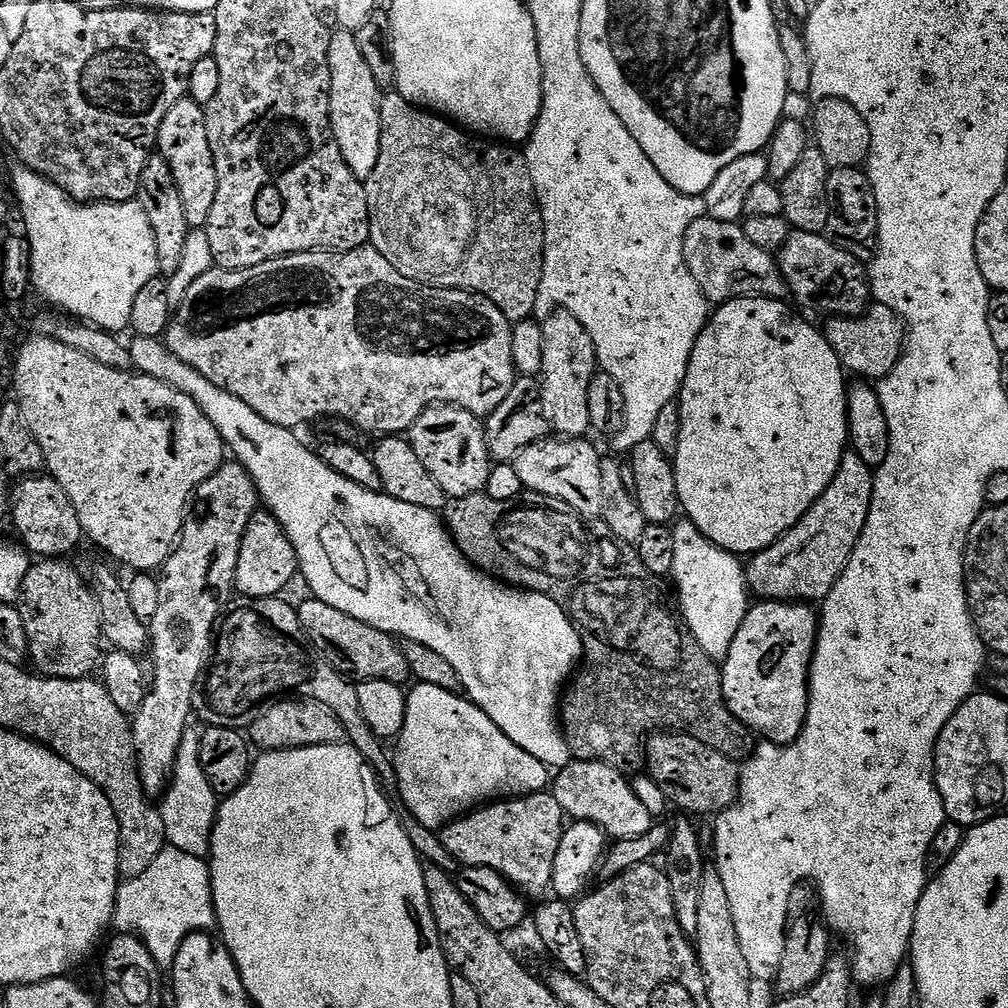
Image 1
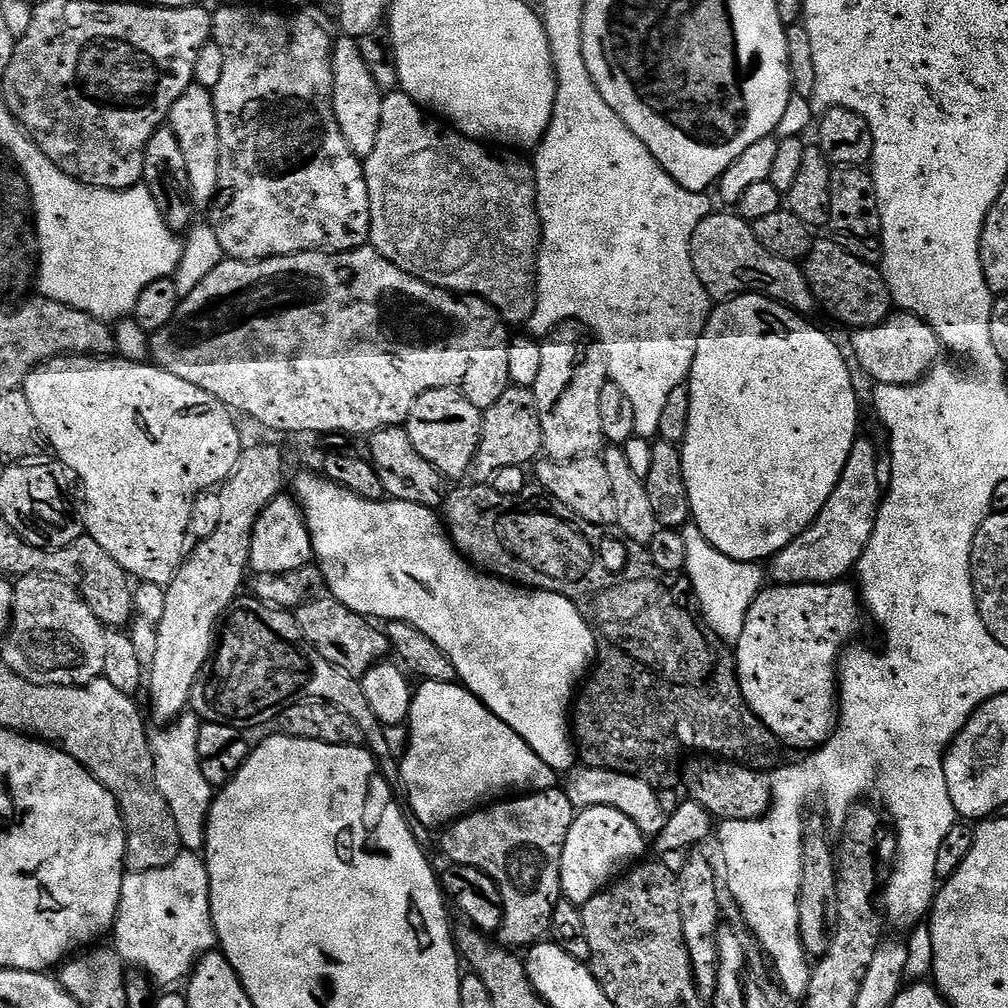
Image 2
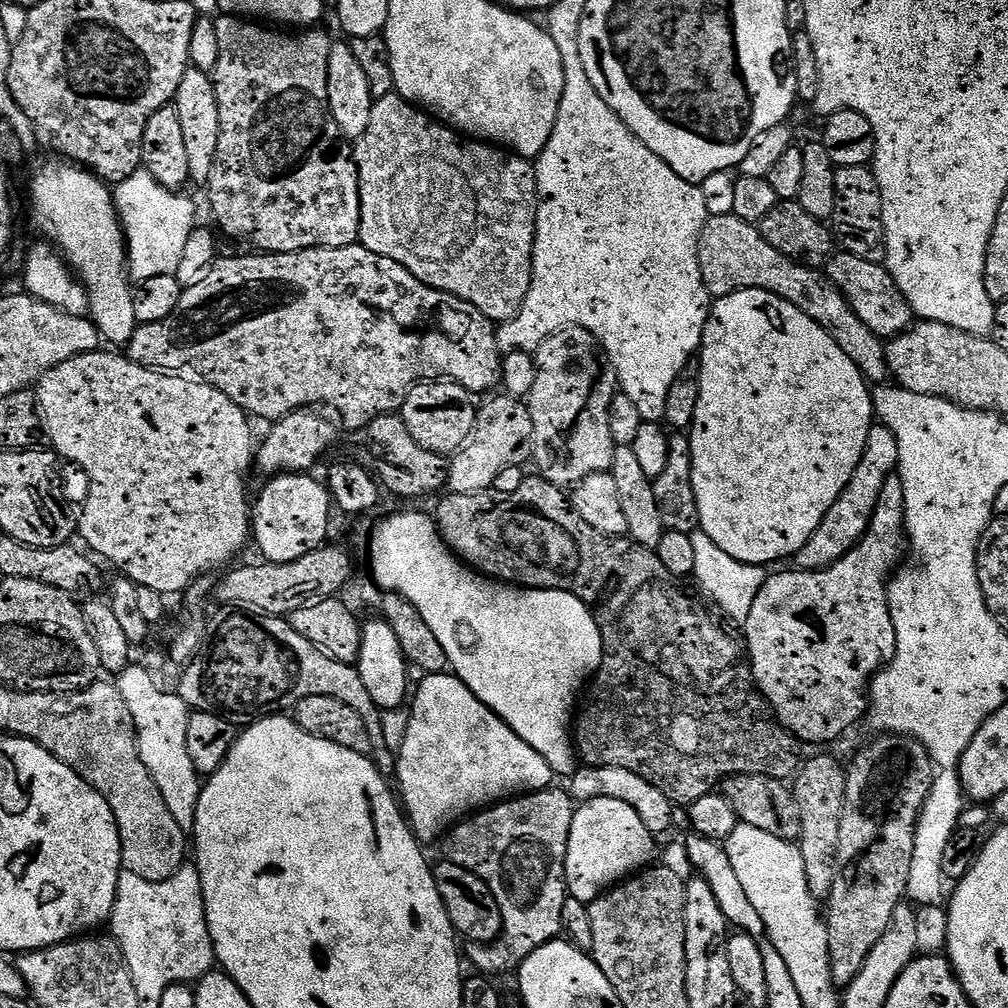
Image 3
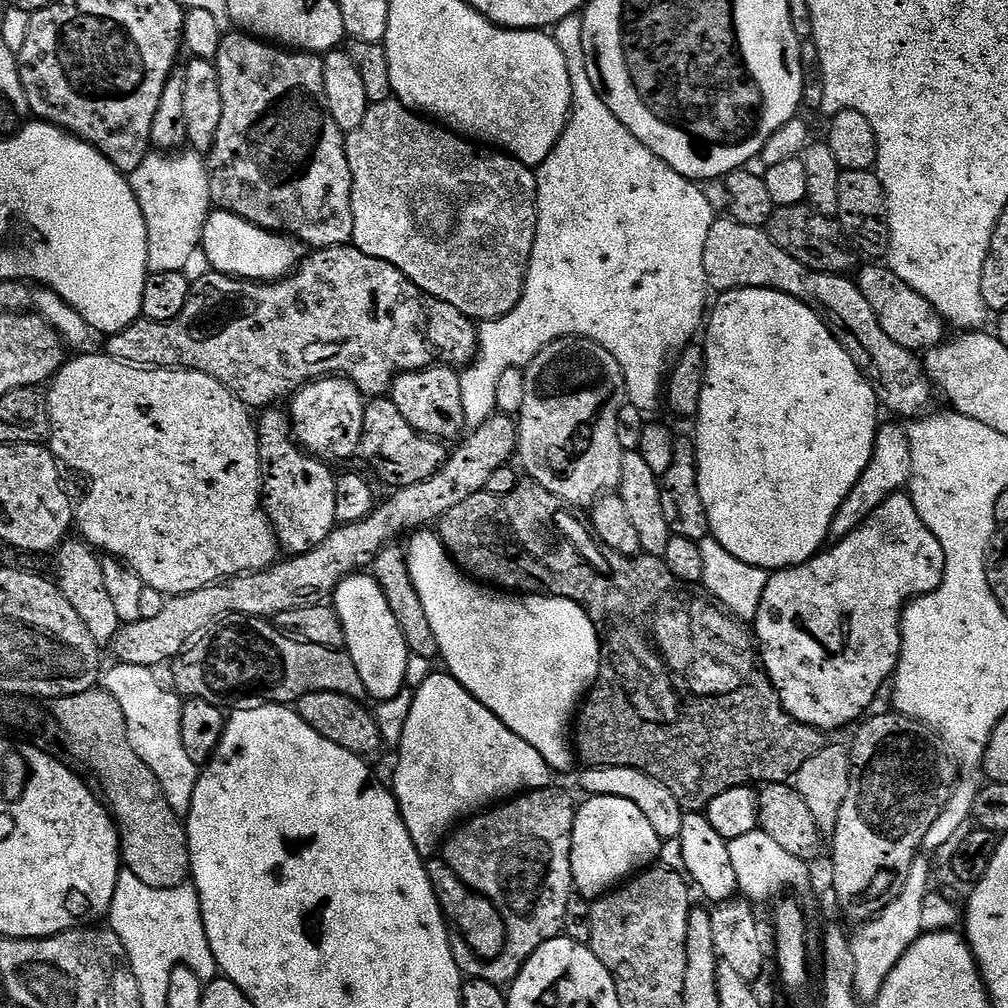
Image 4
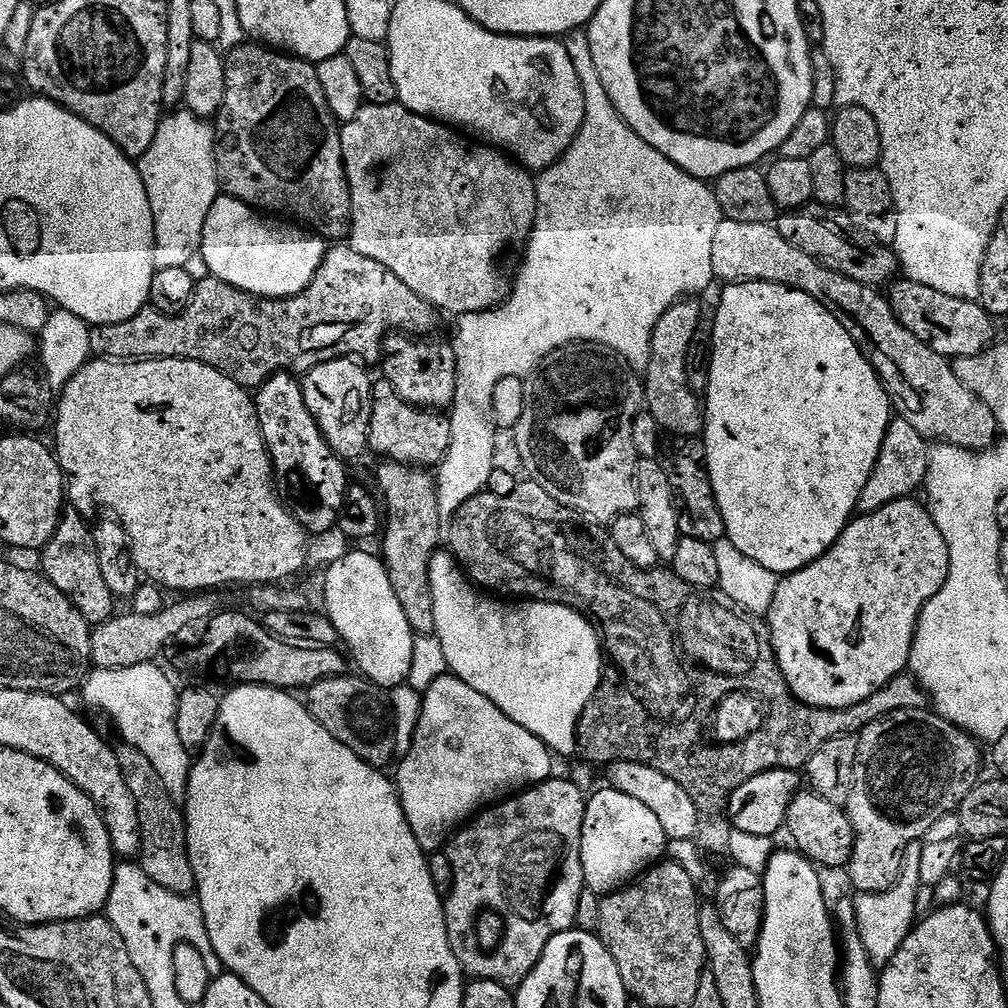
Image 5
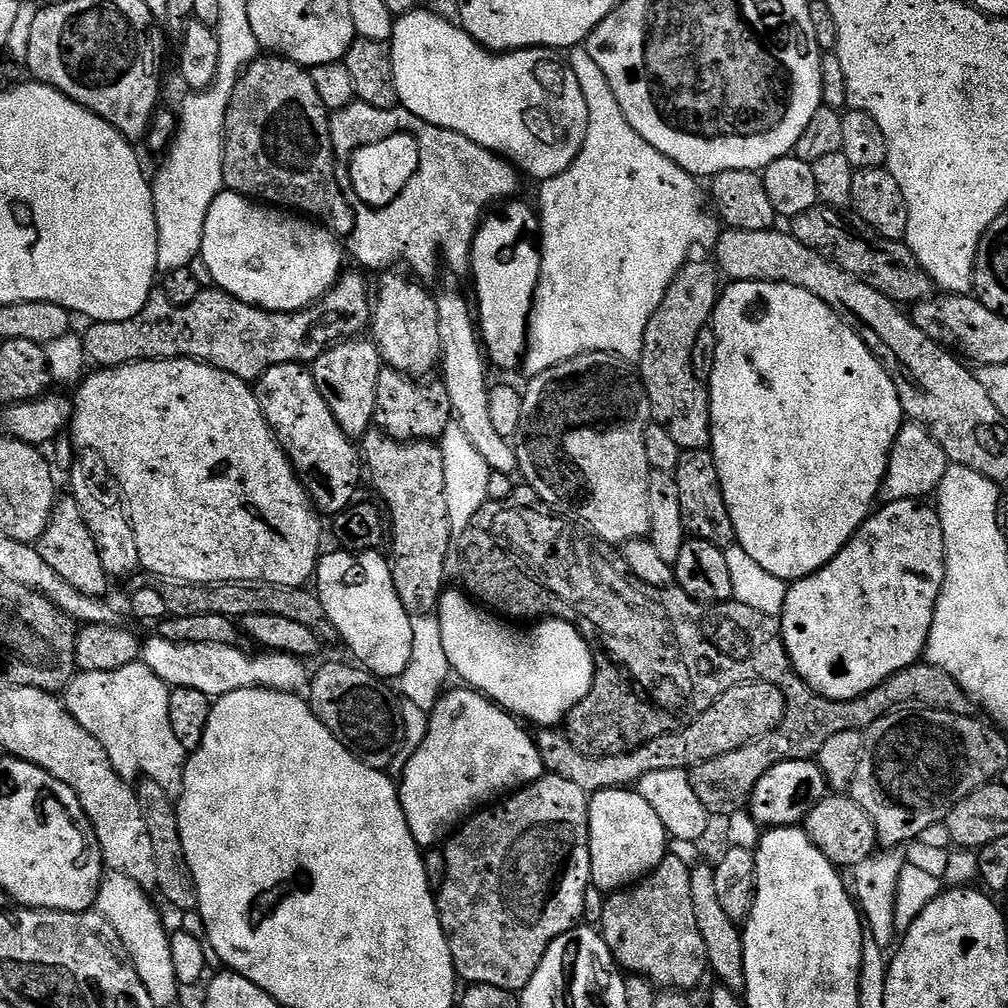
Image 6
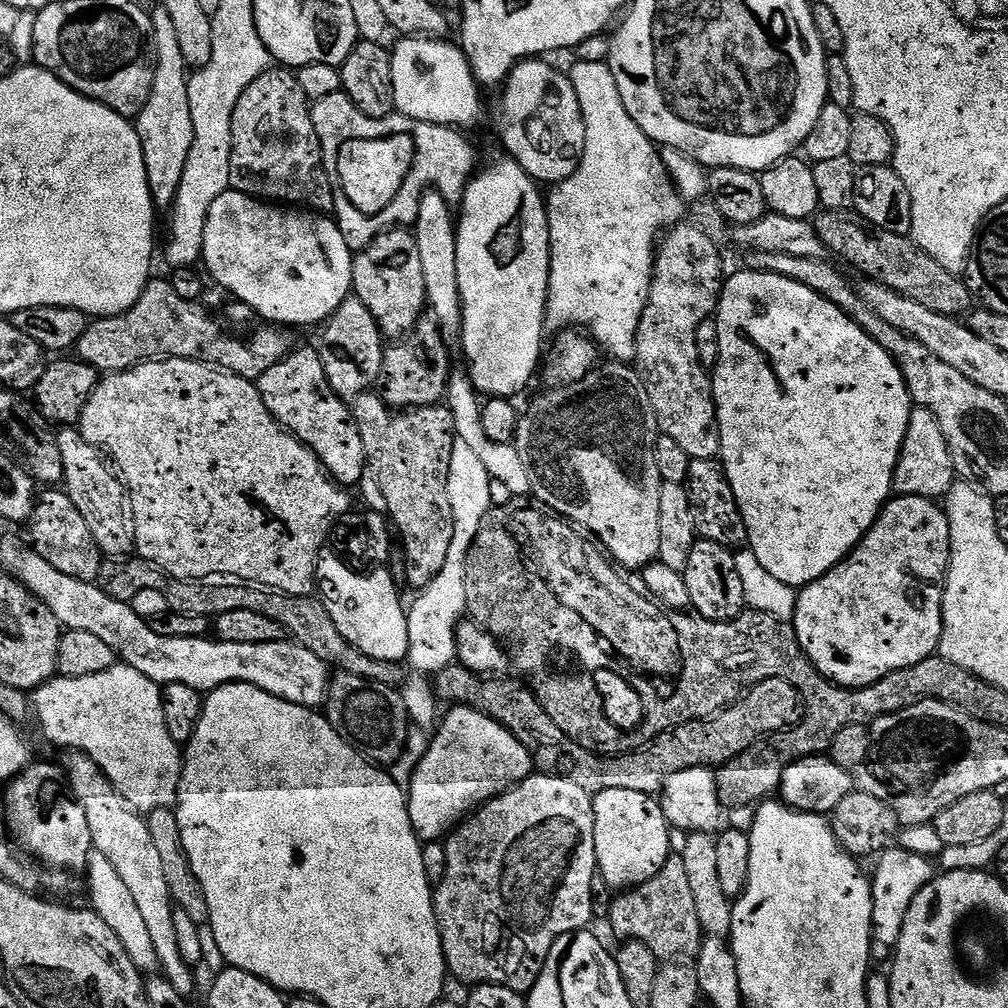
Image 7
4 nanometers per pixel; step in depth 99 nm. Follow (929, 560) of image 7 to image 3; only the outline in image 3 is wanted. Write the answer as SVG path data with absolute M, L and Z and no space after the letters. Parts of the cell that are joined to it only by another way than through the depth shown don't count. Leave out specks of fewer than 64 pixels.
M899 475L888 477L888 482L882 486L880 501L876 503L876 509L872 515L872 521L868 523L866 534L856 543L852 551L846 553L838 562L830 567L823 568L820 572L806 572L803 570L791 570L792 572L775 572L769 575L767 582L758 590L758 598L754 598L754 606L750 606L750 614L742 621L744 628L744 640L748 643L746 655L752 665L752 678L757 688L760 689L764 699L768 701L769 708L776 714L776 719L786 730L790 730L797 740L808 744L828 744L836 740L847 728L856 724L856 719L861 719L862 713L868 707L866 695L873 676L881 668L888 667L888 663L896 653L896 635L894 634L894 622L890 618L888 609L888 581L901 567L906 556L906 533L904 530L904 495L902 494L902 482Z

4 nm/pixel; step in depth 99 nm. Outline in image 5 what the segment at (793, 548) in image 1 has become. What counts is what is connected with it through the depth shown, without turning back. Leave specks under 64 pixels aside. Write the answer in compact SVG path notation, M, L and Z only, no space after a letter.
M896 418L886 430L886 438L882 442L882 450L878 454L878 462L870 474L870 482L866 482L866 490L860 495L859 511L861 513L878 510L883 504L907 500L919 493L924 487L924 479L928 473L929 441L924 439L910 422Z

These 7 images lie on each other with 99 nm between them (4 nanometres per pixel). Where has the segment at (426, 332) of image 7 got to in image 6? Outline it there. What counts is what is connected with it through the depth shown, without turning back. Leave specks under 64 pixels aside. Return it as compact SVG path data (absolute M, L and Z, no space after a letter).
M381 367L374 410L375 427L395 440L439 441L446 426L453 423L454 413L450 406L450 394L446 394L444 383L428 383L432 382L421 382L401 372L395 372L393 368Z

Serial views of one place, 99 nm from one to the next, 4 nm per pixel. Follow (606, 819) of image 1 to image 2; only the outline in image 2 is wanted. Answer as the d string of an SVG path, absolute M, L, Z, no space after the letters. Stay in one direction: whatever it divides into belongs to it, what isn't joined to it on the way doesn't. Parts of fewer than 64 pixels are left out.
M587 766L573 767L567 773L562 790L570 798L570 802L578 810L593 808L594 806L610 806L614 810L622 810L634 826L644 833L645 837L655 838L666 826L668 816L662 810L662 803L659 802L660 793L657 789L650 787L642 778L634 778L630 774L612 772L608 768L589 768Z

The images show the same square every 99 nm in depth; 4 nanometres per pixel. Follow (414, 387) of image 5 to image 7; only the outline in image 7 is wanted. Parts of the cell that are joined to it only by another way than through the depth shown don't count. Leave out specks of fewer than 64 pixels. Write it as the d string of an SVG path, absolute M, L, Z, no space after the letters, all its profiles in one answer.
M407 227L383 232L374 238L374 242L370 242L370 246L355 253L352 292L355 299L360 300L370 314L374 314L381 336L399 338L412 331L420 317L425 315L428 295L426 277L422 275L422 258L418 255L418 242Z

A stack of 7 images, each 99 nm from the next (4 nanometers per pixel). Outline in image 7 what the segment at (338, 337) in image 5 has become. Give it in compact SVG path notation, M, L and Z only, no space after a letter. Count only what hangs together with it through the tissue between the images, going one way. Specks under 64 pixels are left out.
M149 279L144 292L138 298L138 302L130 310L126 310L117 316L101 316L89 323L86 334L77 342L74 349L79 359L85 360L90 366L94 366L101 374L113 372L125 372L134 366L138 366L145 360L199 360L202 364L213 365L223 371L232 372L235 376L241 376L250 381L257 381L270 366L274 366L279 360L284 360L289 352L293 351L291 331L280 326L260 326L249 340L239 340L236 336L227 336L220 329L220 324L203 308L203 303L193 302L186 298L178 298L174 294L174 286L171 279Z

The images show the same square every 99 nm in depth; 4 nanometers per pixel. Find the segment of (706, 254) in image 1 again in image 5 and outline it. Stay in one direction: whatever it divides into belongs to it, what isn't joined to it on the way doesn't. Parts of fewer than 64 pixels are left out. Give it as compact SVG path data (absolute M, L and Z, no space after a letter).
M721 219L718 231L714 234L714 250L712 251L712 274L717 281L724 280L725 285L745 284L746 282L774 282L794 290L802 290L802 294L810 294L842 326L846 326L846 334L854 338L854 342L862 350L862 354L872 364L872 369L880 375L880 381L888 389L888 399L892 402L895 415L899 419L910 422L918 434L922 434L929 442L941 444L953 444L959 448L965 448L971 452L986 452L993 447L998 440L996 419L990 410L973 394L971 390L958 378L955 367L950 363L949 357L938 354L926 346L894 314L887 295L881 294L875 288L867 288L862 282L854 282L854 278L846 278L846 274L838 274L810 258L802 250L790 246L782 234L772 224L759 224L758 222L734 222Z

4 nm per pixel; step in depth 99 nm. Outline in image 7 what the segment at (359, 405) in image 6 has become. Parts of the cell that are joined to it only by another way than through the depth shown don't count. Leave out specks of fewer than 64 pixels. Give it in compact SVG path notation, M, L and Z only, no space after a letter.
M355 298L344 300L338 311L323 325L322 331L324 337L318 343L322 370L326 370L326 378L337 394L351 402L379 381L385 337L380 335L374 314L370 314L370 310L366 310L366 306Z

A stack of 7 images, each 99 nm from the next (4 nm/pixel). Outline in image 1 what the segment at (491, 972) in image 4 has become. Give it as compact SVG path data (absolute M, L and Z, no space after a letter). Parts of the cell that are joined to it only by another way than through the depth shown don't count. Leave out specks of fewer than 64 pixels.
M545 790L535 792L532 796L521 796L515 800L502 800L485 804L469 812L467 816L453 820L439 833L439 838L446 846L446 850L450 850L457 865L466 868L486 866L490 870L498 870L498 874L505 876L525 896L535 898L535 896L542 895L544 891L547 893L551 889L554 858L558 854L558 846L564 837L565 827L566 817L562 806L551 791Z

